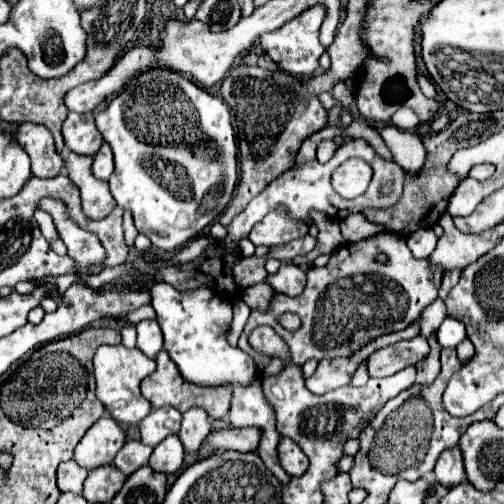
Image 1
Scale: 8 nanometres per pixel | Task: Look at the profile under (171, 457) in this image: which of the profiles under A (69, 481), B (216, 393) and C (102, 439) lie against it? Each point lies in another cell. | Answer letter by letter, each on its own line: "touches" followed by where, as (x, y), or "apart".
A: apart
B: apart
C: apart

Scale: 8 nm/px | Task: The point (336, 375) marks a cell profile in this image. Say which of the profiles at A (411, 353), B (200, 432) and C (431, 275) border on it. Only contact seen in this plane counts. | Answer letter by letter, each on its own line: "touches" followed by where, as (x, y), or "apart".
A: touches (390, 345)
B: apart
C: touches (367, 343)

